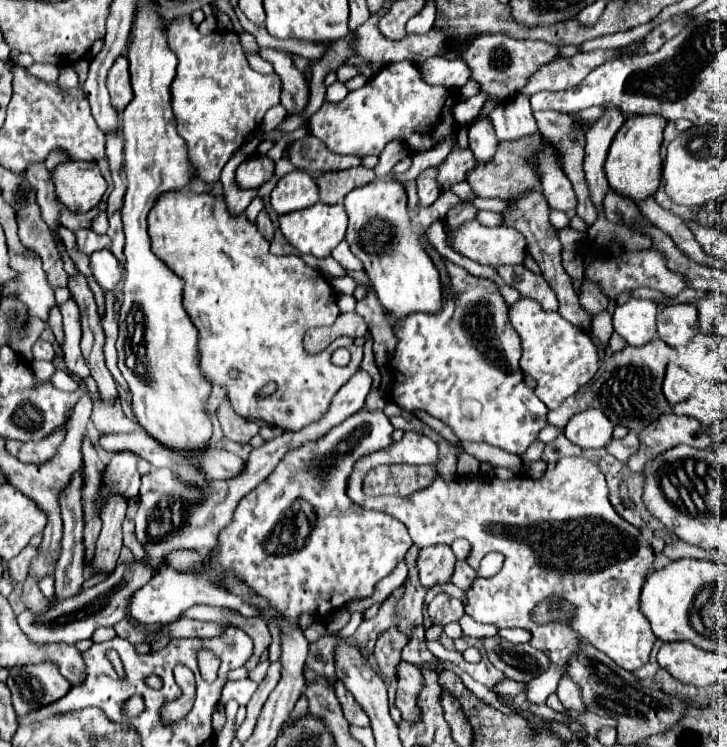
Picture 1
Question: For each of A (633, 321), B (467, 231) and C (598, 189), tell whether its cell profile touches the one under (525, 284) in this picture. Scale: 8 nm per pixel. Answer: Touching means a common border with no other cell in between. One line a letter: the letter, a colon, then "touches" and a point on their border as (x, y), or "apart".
A: apart
B: touches (507, 264)
C: apart

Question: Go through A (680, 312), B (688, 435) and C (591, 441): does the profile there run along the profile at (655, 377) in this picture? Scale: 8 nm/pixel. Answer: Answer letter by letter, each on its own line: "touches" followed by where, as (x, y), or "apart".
A: touches (665, 341)
B: touches (653, 421)
C: touches (591, 408)

